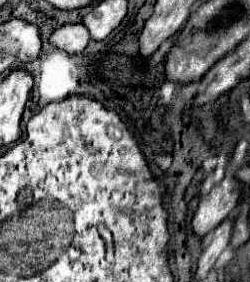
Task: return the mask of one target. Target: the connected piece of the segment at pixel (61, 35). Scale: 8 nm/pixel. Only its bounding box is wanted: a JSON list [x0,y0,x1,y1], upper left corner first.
[48,24,90,54]

